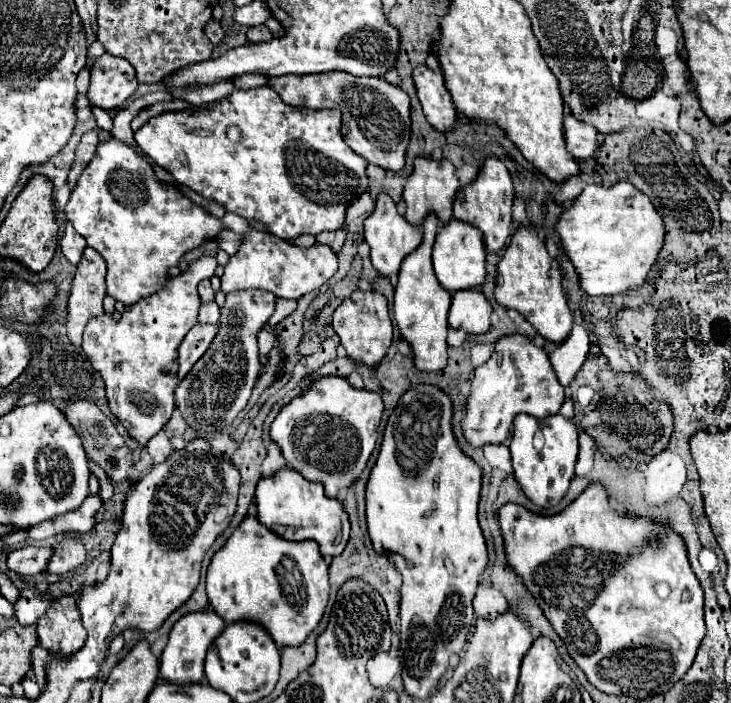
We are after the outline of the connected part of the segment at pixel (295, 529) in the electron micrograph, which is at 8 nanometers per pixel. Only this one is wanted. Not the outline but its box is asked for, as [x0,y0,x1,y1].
[255,467,349,557]

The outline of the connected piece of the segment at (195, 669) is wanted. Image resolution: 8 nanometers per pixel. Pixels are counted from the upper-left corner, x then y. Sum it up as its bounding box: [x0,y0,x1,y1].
[161,611,225,683]

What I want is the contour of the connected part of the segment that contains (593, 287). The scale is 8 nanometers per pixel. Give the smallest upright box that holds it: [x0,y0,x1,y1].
[555,179,667,295]

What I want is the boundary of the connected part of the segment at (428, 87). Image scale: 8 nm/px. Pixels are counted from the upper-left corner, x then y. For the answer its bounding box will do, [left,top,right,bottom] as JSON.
[413,65,455,131]

